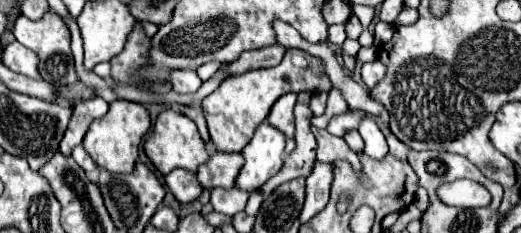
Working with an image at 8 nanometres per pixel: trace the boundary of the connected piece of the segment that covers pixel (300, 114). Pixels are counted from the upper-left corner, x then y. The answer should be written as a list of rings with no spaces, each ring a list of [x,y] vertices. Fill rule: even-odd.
[[[302,91],[298,93],[298,101],[294,107],[294,117],[296,117],[296,149],[284,159],[284,165],[280,173],[276,173],[264,187],[264,193],[272,193],[278,185],[284,181],[296,179],[296,177],[308,177],[314,163],[316,163],[316,139],[310,131],[312,123],[310,119],[314,117],[310,111],[310,97],[312,91]]]

